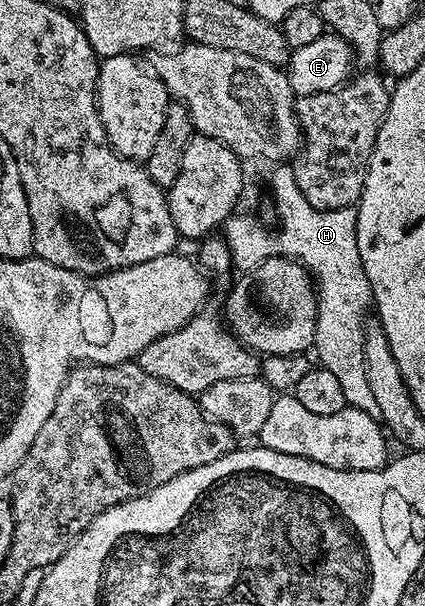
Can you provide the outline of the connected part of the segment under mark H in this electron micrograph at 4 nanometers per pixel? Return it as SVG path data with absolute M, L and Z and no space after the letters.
M283 163L271 173L271 197L275 200L275 213L279 216L279 230L270 233L255 217L242 211L227 218L221 226L221 236L227 242L231 255L231 264L236 270L246 271L257 267L270 257L289 257L304 265L315 282L315 298L317 299L317 325L315 327L314 356L319 356L318 364L325 371L330 371L339 380L339 384L347 400L348 406L357 411L365 411L365 415L381 418L381 411L369 387L369 379L365 379L365 341L363 331L372 306L369 279L365 275L365 267L361 267L361 253L357 251L357 208L354 205L340 209L318 209L301 195L301 187L297 187L297 179L293 179L290 164Z

